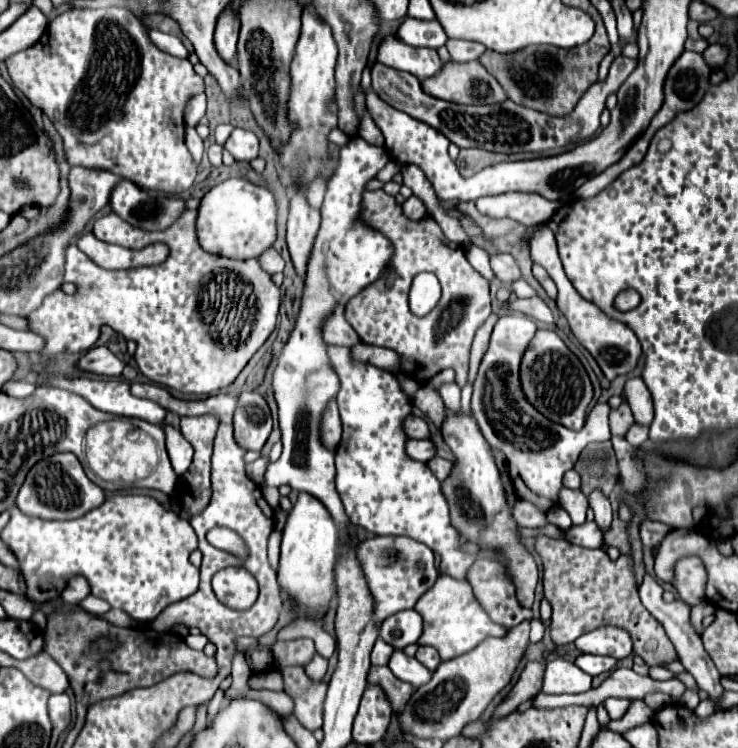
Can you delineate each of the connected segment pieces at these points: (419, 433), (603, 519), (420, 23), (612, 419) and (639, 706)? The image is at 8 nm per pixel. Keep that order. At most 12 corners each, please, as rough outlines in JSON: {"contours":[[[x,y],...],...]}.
{"contours":[[[407,416],[403,432],[409,438],[429,438],[423,418]],[[599,490],[589,496],[595,522],[601,532],[613,520],[609,500]],[[409,16],[397,36],[411,46],[439,48],[447,34],[437,20]],[[627,402],[609,415],[612,436],[625,436],[633,412]],[[629,700],[621,720],[609,720],[607,728],[625,732],[651,722],[653,710],[643,700]]]}

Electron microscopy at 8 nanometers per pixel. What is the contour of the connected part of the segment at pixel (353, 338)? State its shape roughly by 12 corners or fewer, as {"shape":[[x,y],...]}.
{"shape":[[337,306],[321,332],[327,344],[351,348],[357,332]]}

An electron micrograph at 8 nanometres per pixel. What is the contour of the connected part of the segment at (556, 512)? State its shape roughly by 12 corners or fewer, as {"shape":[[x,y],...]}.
{"shape":[[561,506],[547,510],[547,520],[561,530],[571,526],[569,514]]}

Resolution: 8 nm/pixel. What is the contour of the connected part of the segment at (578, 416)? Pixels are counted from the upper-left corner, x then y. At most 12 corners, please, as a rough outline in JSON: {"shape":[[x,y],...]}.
{"shape":[[553,330],[521,358],[525,398],[551,422],[581,430],[593,386]]}

